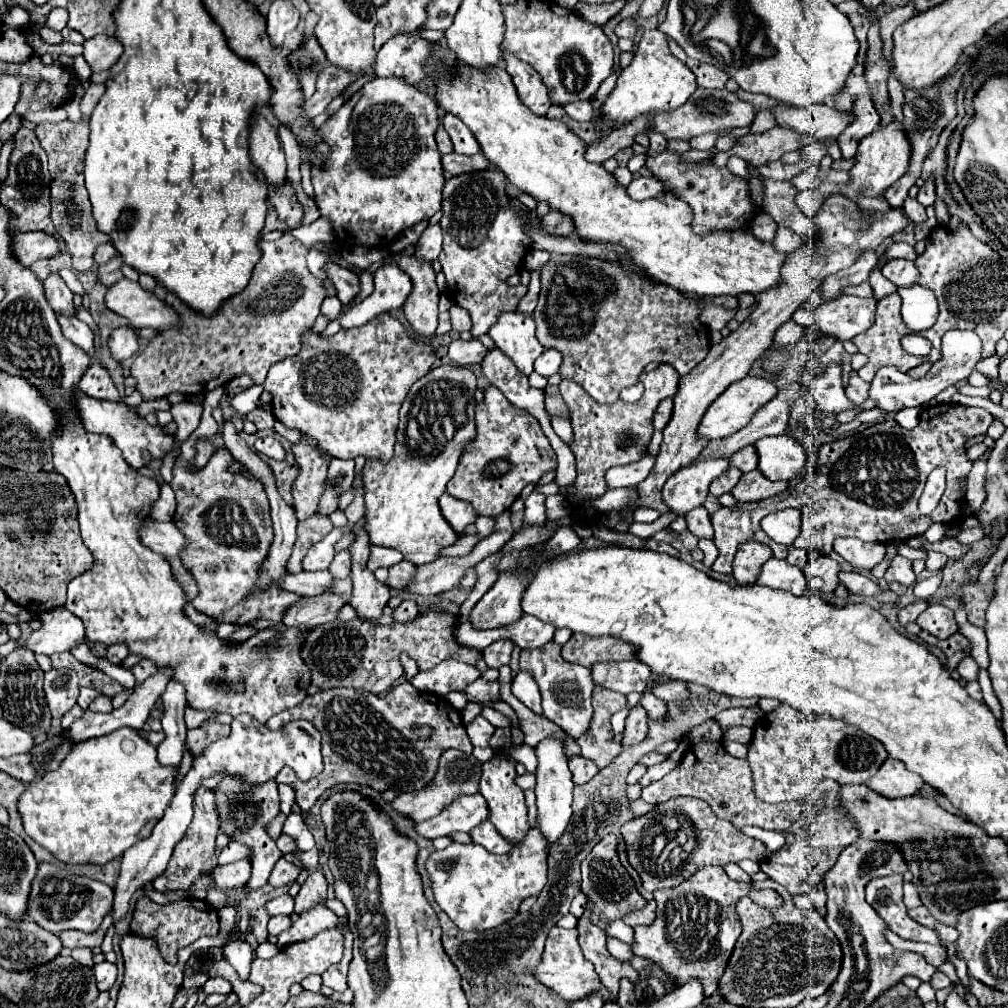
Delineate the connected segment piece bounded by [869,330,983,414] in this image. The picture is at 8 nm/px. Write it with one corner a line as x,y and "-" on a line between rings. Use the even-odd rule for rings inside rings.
949,330
943,334
941,358
937,362
933,362
929,374
925,378
913,380
909,374
899,372
895,366
885,366
875,374
875,378
871,382
869,400
873,400
875,406
887,414
897,414
899,410
909,408
909,406
921,406
921,404
929,402
931,398
935,398
939,392
943,392
947,386
953,386
953,384
969,378
969,374
975,370
975,366
981,362
981,358
983,358
983,344
975,332

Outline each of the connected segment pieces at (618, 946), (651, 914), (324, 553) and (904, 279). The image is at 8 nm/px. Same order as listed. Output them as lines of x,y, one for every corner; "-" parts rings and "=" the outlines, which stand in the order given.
608,938
606,941
607,949
615,958
619,958
619,960
629,960
631,956
633,956
633,952
631,946
621,942
617,938
=
651,900
651,902
647,902
647,906
645,906
645,908
641,908
639,912
631,912
631,914
625,918
625,922
627,922
629,926
637,926
637,924
651,924
651,922
653,922
653,918
655,918
655,902
=
333,528
321,542
313,544
307,552
307,556
303,558
303,570
325,570
329,568
331,560
335,558
335,544
343,538
343,530
341,528
=
889,260
883,268
881,268
883,276
887,280
891,280
895,286
899,288
911,288
913,284
917,284
919,278
919,270
911,260

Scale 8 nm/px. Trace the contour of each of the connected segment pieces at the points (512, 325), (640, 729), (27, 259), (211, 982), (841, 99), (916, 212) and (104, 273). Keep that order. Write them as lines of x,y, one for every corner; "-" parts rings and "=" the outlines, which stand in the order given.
519,310
501,312
497,322
487,332
495,346
507,354
517,370
525,376
533,372
533,362
545,352
535,336
535,322
531,316
521,314
=
641,704
633,706
629,710
627,722
625,722
625,732
623,732
623,746
631,746
641,742
647,736
647,712
643,710
=
19,232
15,236
15,256
31,266
41,258
55,258
59,254
59,238
45,232
=
209,978
205,984
203,984
203,992
205,994
211,994
211,992
217,992
217,994
229,994
231,992
231,984
223,978
=
845,88
845,90
841,90
841,92
835,96
835,108
841,110
841,112
849,112
851,106
853,106
853,96
851,96
851,94
847,92
847,88
=
907,198
907,200
905,200
905,204
903,204
903,208
905,208
905,214
909,216
909,220
911,220
911,222
915,222
915,224
923,224
923,222
927,222
925,208
923,208
917,200
=
115,256
115,258
109,260
107,264
99,266
99,280
105,282
107,286
113,286
115,282
119,282
119,280
123,278
121,266
123,266
123,258
121,258
121,256

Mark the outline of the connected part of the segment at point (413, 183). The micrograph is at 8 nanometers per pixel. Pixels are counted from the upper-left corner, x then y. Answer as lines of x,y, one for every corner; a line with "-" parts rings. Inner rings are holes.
375,78
367,84
363,84
363,88
359,90
359,100
357,100
357,92
341,106
339,112
335,112
317,132
321,134
321,140
329,146
329,154
325,156
315,156
315,162
311,164
311,182
315,186
315,204
321,212
323,218
327,218
333,224
333,232
335,232
335,246
339,250
351,250
355,246
365,246
365,248
375,248
375,246
389,246
403,230
429,220
435,212
439,212
439,202
441,202
441,190
443,190
443,168
441,168
441,154
437,150
435,144
435,132
439,128
439,114
437,114
439,106
437,102
427,96
425,92
417,90
415,86
407,84
403,78

